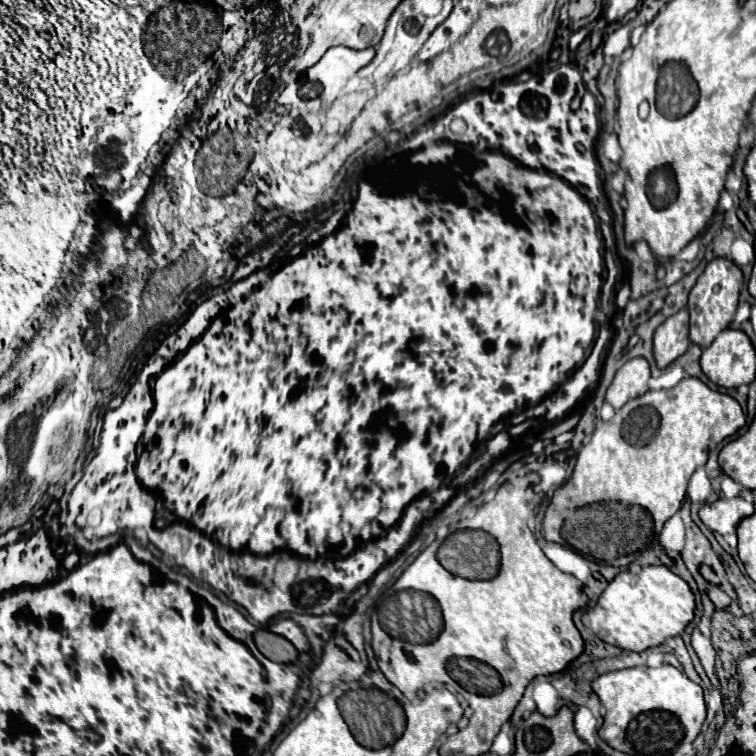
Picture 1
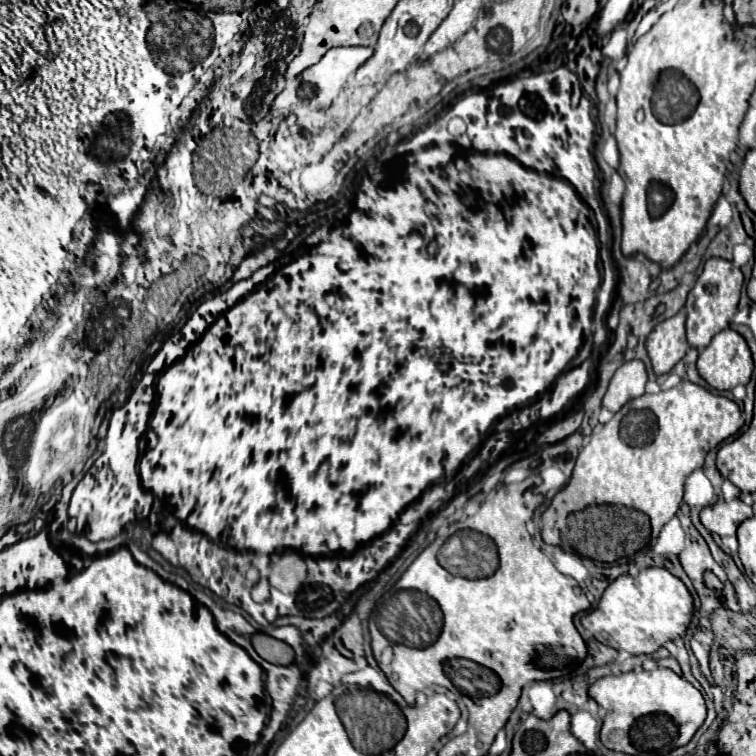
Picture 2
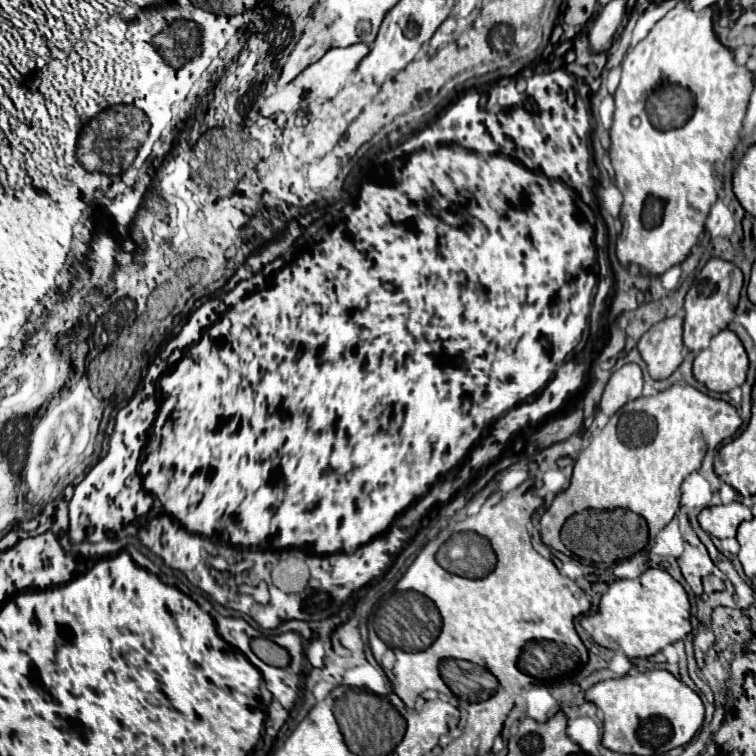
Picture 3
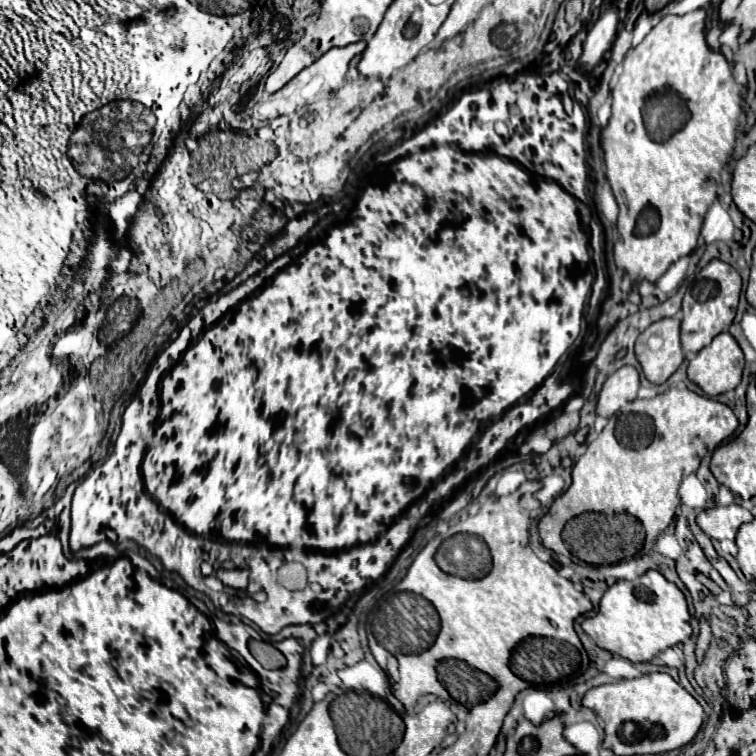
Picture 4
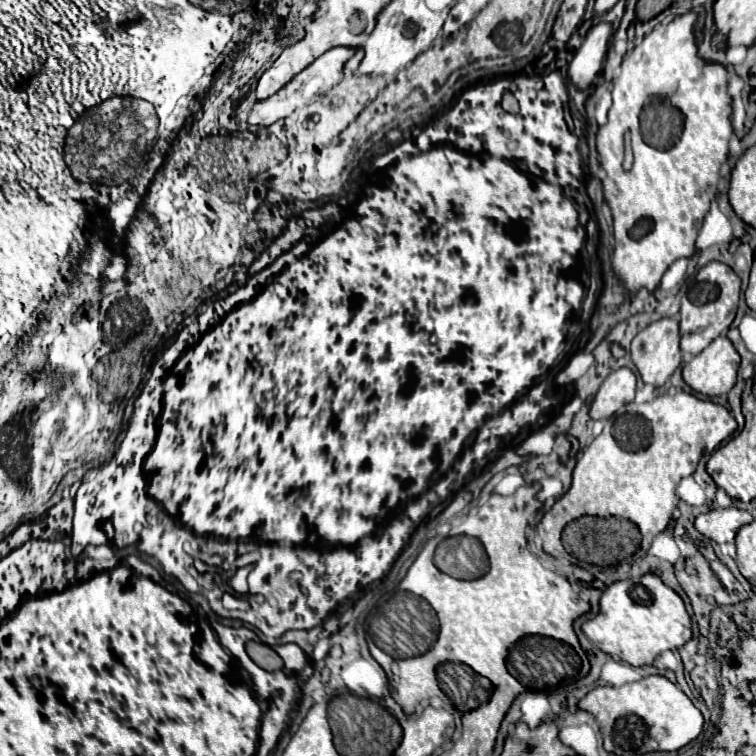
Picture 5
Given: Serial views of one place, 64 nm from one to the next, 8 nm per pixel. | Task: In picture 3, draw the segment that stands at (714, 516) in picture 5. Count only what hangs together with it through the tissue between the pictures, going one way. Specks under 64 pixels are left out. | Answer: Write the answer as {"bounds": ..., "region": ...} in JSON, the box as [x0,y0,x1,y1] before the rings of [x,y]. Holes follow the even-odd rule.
{"bounds":[698,502,752,538],"region":[[[730,502],[730,504],[720,504],[720,506],[710,506],[704,508],[698,514],[700,526],[716,538],[734,538],[738,526],[744,520],[752,520],[752,512],[748,506],[742,502]]]}

